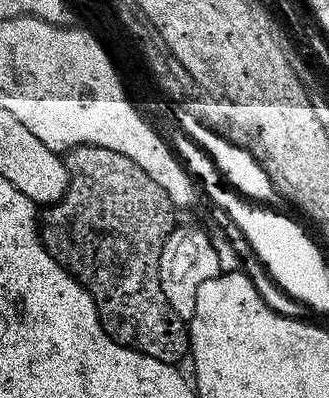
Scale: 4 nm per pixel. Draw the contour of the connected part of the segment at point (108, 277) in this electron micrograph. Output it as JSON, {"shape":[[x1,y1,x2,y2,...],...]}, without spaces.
{"shape":[[78,145,67,154,66,164,68,166,68,189,64,192,64,198,57,201,55,205,47,206,43,210,42,220,39,222,40,240,44,248,92,296,102,327,111,335,113,341,117,341,119,345,124,345,128,349,150,355,167,365,179,366,180,360,183,357,185,360,190,353,190,329,185,318,178,316,174,307,170,307,170,303,166,303,166,295,162,295,162,283,160,282,160,252,166,239,178,224,178,218,176,218,178,209,173,205,170,195,166,195,166,191,162,191,162,187,158,187,158,183,154,183,154,179,150,179,150,175,146,175,146,171,142,171,142,167,138,167,135,157,128,157,125,153,110,151,106,147,98,147,97,145]]}

